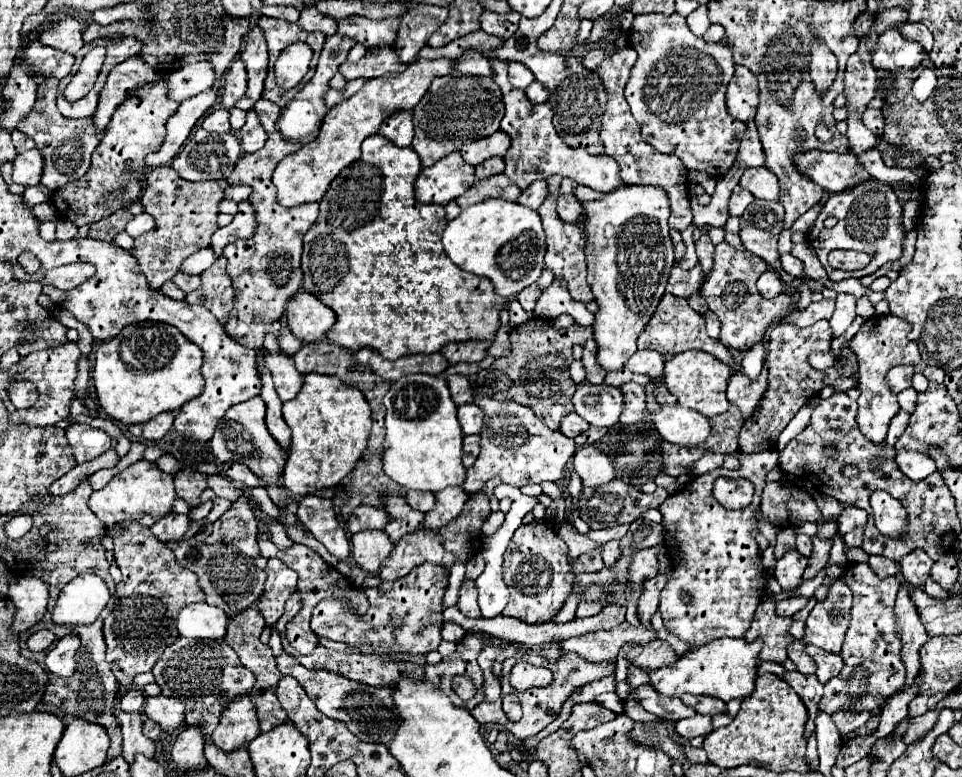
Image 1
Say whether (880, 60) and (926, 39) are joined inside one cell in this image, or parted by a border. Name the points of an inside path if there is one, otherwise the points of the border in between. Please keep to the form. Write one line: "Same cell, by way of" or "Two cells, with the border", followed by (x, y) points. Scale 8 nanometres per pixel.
Two cells, with the border (899, 27), (900, 33), (902, 34), (902, 37), (904, 37), (904, 39), (909, 39), (910, 41), (917, 41), (927, 52), (929, 52)

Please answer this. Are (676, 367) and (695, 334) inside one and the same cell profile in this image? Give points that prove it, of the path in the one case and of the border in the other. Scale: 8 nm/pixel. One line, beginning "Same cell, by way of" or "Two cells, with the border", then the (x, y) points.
Two cells, with the border (669, 358), (684, 351), (698, 350), (713, 355), (716, 359), (719, 359), (722, 363), (735, 370)

